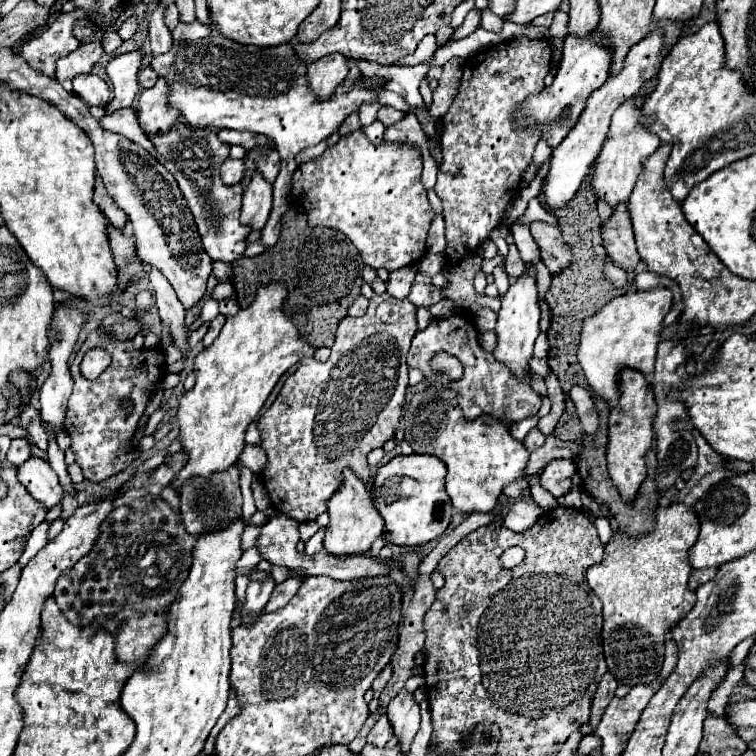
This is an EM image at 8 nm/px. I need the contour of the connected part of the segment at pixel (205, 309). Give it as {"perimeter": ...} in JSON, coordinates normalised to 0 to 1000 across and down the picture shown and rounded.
{"perimeter":[[[274,396],[274,398],[269,398],[265,421],[250,433],[250,437],[253,439],[261,437],[270,425],[279,425],[287,414],[290,414],[290,411],[287,411],[287,398],[284,398],[284,396]]]}

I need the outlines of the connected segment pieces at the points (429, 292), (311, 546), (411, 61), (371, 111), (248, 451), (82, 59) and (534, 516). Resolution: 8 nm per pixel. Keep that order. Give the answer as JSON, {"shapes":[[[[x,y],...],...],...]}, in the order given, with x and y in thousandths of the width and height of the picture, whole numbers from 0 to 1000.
{"shapes":[[[[546,374],[544,388],[541,388],[541,398],[552,406],[570,406],[581,401],[583,396],[589,396],[586,382],[575,377],[562,377],[562,374]]],[[[422,700],[422,702],[403,718],[403,731],[406,731],[406,734],[414,734],[414,731],[425,729],[425,724],[427,724],[427,705],[430,705],[430,700]]],[[[565,46],[565,49],[554,57],[554,62],[549,65],[549,70],[546,70],[546,73],[541,73],[541,75],[536,75],[536,78],[530,78],[525,86],[552,86],[552,83],[567,83],[567,81],[573,78],[575,67],[578,67],[575,49],[573,49],[573,46]]],[[[491,136],[488,142],[480,142],[480,144],[475,147],[475,157],[478,157],[479,168],[491,165],[491,163],[499,157],[499,144],[501,144],[501,139],[499,139],[499,136]]],[[[327,589],[321,594],[321,599],[316,602],[316,612],[324,615],[324,618],[329,618],[337,628],[343,628],[348,623],[351,612],[353,612],[353,602],[351,602],[351,597],[348,597],[345,589]]],[[[131,54],[118,57],[118,60],[104,60],[97,70],[91,70],[89,75],[81,75],[75,81],[75,91],[73,91],[75,107],[89,120],[94,120],[97,102],[104,97],[120,97],[120,89],[131,81],[134,73],[136,73],[136,62]]],[[[697,655],[692,660],[684,660],[673,671],[673,676],[671,676],[668,687],[665,687],[665,694],[671,700],[679,700],[681,705],[689,705],[689,702],[700,700],[713,687],[716,679],[718,679],[718,673],[705,663],[702,655]]]]}

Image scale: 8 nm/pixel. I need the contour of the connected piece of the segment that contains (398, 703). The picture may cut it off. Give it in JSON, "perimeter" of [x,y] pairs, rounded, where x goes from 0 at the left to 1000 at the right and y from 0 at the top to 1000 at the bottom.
{"perimeter":[[[533,911],[528,919],[522,919],[512,935],[512,946],[522,964],[522,972],[528,975],[530,991],[538,996],[549,970],[554,967],[557,952],[554,930],[549,927],[546,917]]]}

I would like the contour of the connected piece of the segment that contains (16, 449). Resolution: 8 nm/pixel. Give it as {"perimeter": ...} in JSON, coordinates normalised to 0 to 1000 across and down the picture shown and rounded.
{"perimeter":[[[17,581],[9,607],[17,615],[28,615],[36,604],[41,604],[41,583],[38,581]]]}

